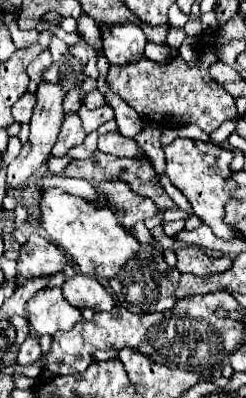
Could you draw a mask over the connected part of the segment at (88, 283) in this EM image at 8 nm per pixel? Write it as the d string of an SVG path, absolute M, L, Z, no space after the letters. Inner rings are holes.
M82 273L66 279L62 293L74 307L88 307L92 311L110 311L114 307L114 299L104 285L96 277L86 277Z

